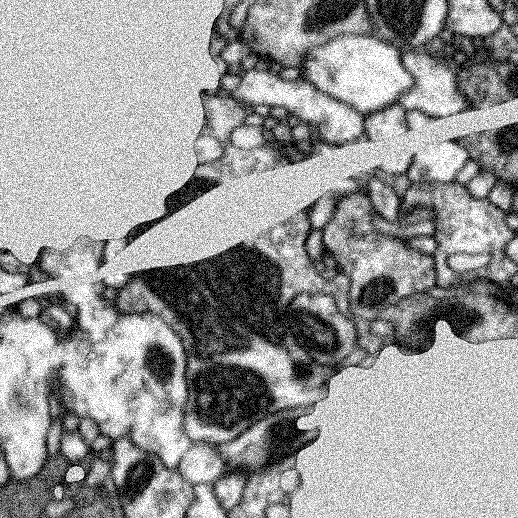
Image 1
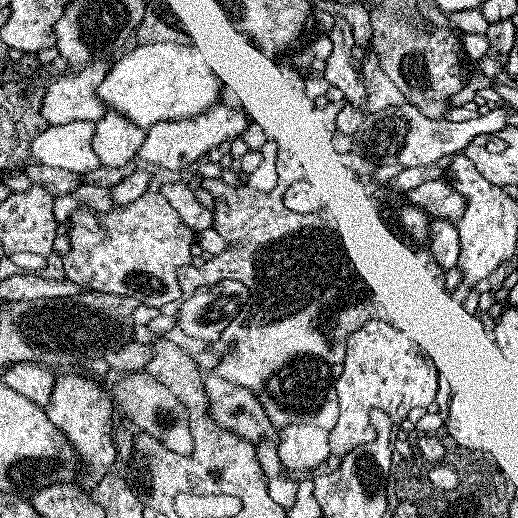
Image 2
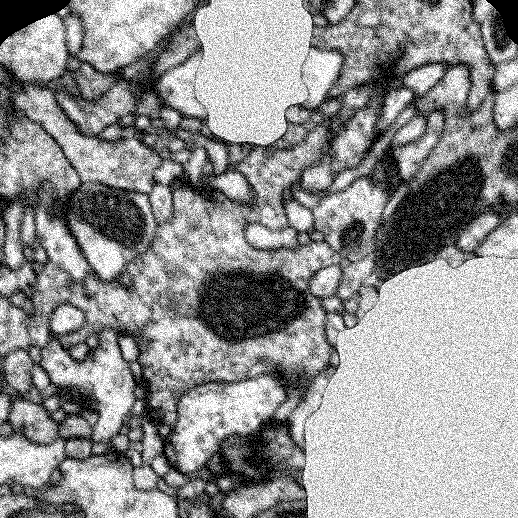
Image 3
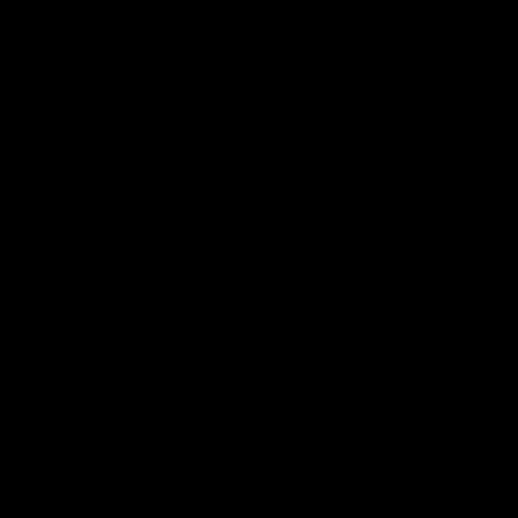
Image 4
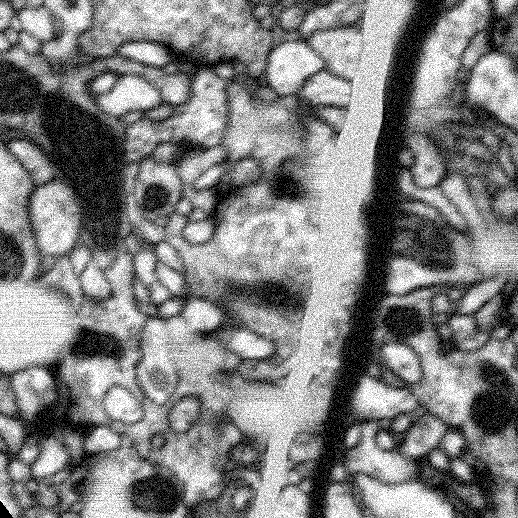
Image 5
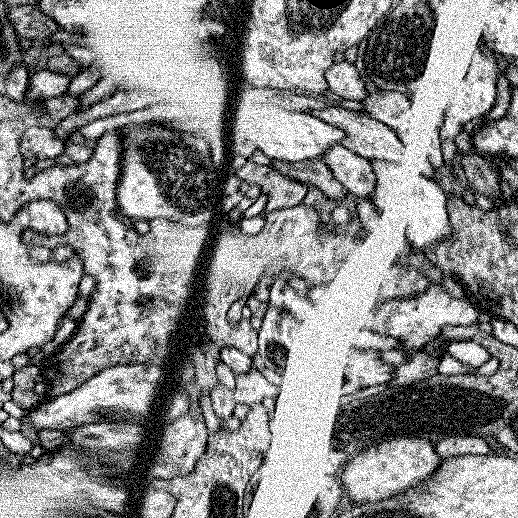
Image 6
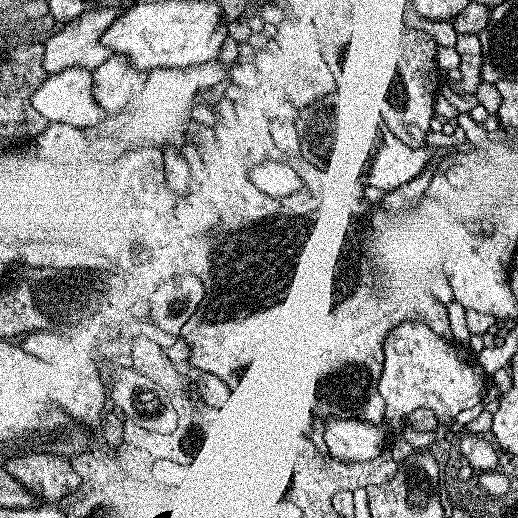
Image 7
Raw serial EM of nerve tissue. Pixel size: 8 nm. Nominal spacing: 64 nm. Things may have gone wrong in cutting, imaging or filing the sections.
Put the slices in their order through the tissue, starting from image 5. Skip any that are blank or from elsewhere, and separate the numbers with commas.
5, 6, 3, 7, 2, 1

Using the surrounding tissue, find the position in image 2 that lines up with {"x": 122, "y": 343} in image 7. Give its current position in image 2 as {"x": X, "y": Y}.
{"x": 146, "y": 354}

